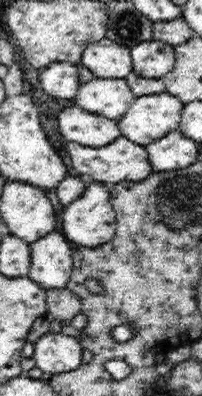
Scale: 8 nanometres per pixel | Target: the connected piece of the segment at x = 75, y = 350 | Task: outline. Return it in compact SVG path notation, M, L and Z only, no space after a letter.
M48 331L28 349L28 354L42 372L55 375L76 370L82 364L82 351L83 346L75 337Z

